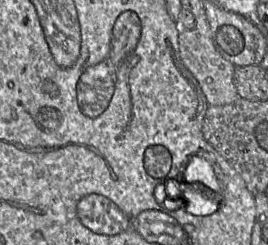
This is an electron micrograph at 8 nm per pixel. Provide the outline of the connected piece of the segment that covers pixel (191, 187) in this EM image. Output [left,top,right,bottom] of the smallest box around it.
[166,179,220,216]

